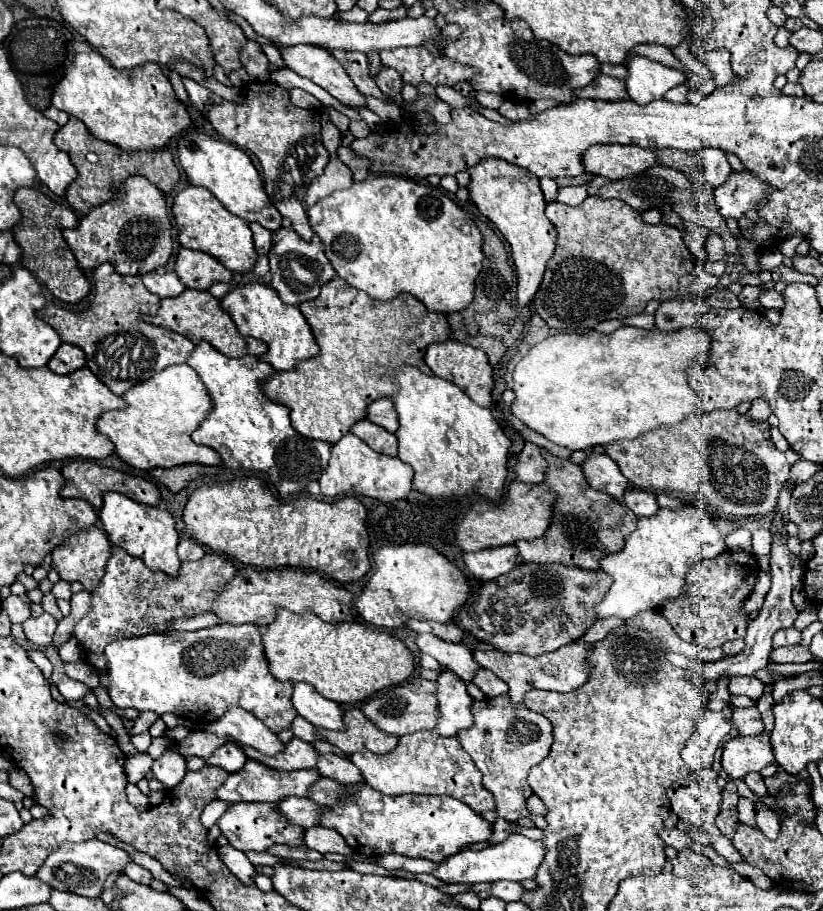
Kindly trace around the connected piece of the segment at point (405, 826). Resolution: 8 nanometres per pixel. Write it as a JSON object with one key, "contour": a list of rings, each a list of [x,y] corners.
{"contour":[[[365,782],[353,784],[349,790],[353,792],[351,802],[343,802],[331,810],[323,808],[321,826],[337,830],[353,850],[365,854],[401,854],[441,862],[441,858],[461,852],[467,844],[489,842],[493,834],[493,826],[481,814],[451,796],[385,796]]]}

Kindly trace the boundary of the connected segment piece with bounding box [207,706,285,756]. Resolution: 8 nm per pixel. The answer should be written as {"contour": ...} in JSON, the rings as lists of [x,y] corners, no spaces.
{"contour":[[[231,706],[227,714],[215,724],[209,724],[207,732],[217,736],[231,736],[239,744],[251,746],[265,756],[279,754],[285,748],[283,742],[259,718],[237,706]]]}

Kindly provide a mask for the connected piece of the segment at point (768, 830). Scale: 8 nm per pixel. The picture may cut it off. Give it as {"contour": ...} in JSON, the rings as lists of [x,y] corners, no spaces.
{"contour":[[[755,802],[757,808],[757,826],[767,838],[775,838],[779,834],[779,816],[771,810],[763,810],[761,802]]]}

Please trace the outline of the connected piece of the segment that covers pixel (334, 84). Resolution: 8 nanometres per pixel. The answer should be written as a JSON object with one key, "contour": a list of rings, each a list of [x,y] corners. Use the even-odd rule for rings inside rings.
{"contour":[[[289,46],[281,54],[287,68],[327,90],[343,106],[367,106],[365,96],[355,88],[345,68],[335,60],[335,56],[329,50],[319,46]]]}

